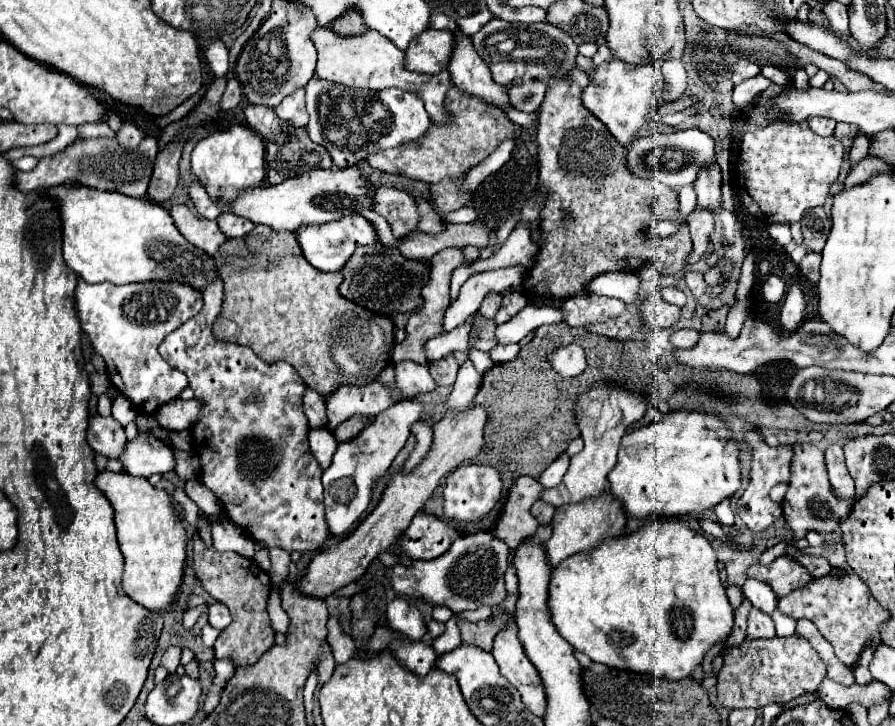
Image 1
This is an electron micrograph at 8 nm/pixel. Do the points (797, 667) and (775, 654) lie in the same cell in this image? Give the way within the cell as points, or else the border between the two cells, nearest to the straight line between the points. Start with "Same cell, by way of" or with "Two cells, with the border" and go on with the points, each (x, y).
Same cell, by way of (787, 662)

